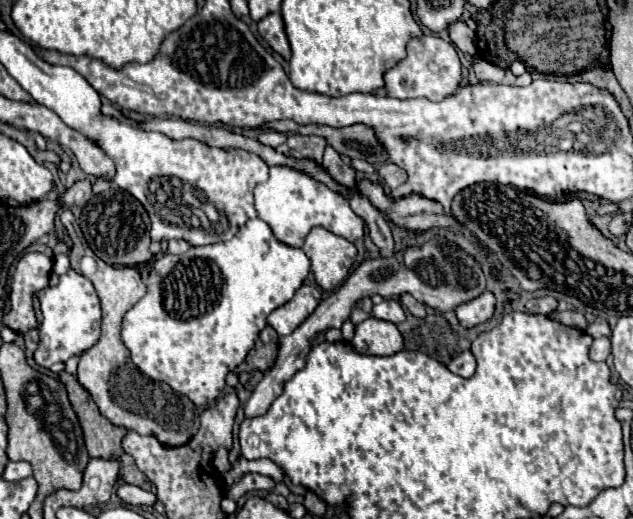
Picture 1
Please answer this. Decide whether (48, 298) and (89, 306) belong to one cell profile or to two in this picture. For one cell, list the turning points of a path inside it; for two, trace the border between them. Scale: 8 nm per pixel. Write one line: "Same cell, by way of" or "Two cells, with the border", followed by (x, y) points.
Same cell, by way of (66, 294)

